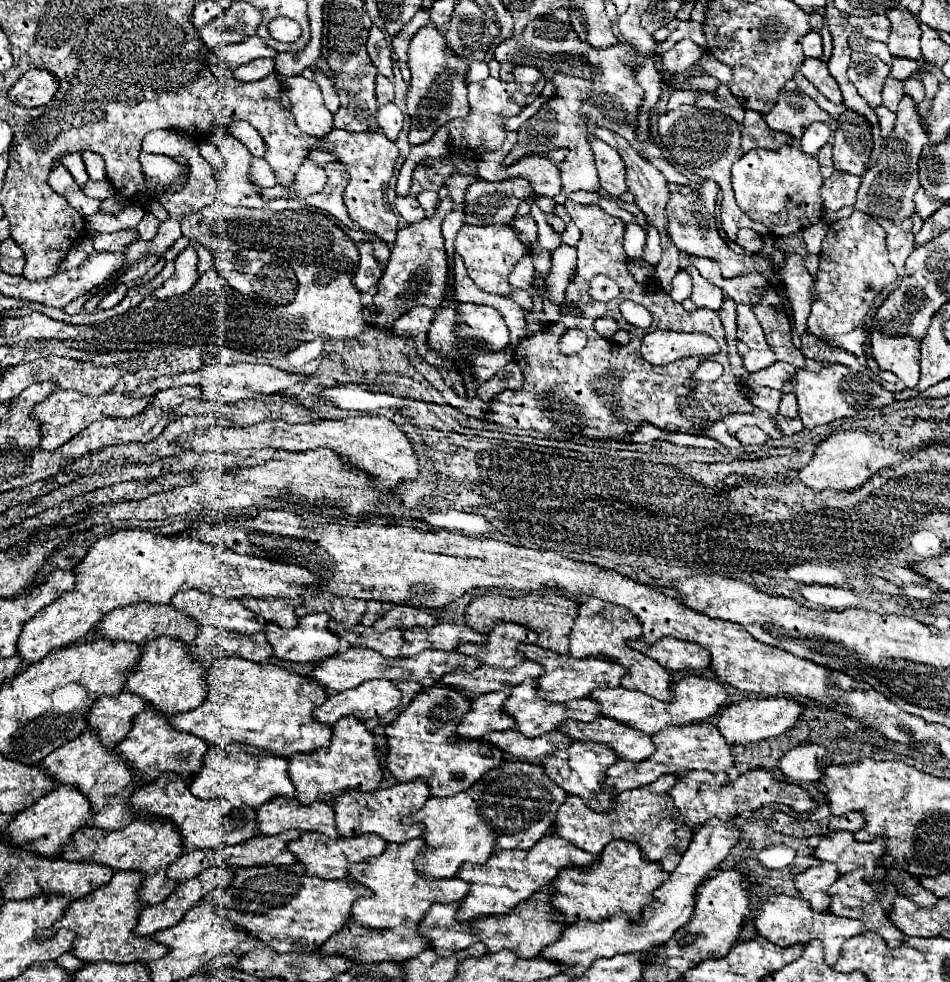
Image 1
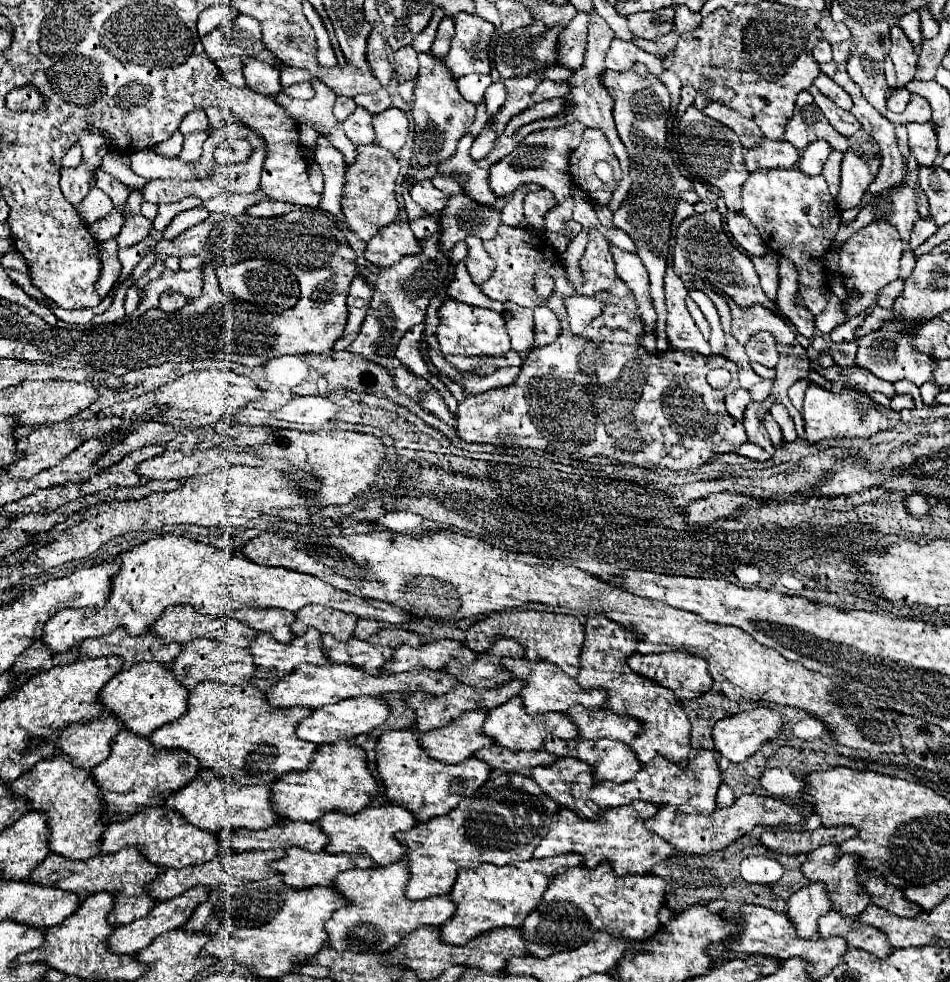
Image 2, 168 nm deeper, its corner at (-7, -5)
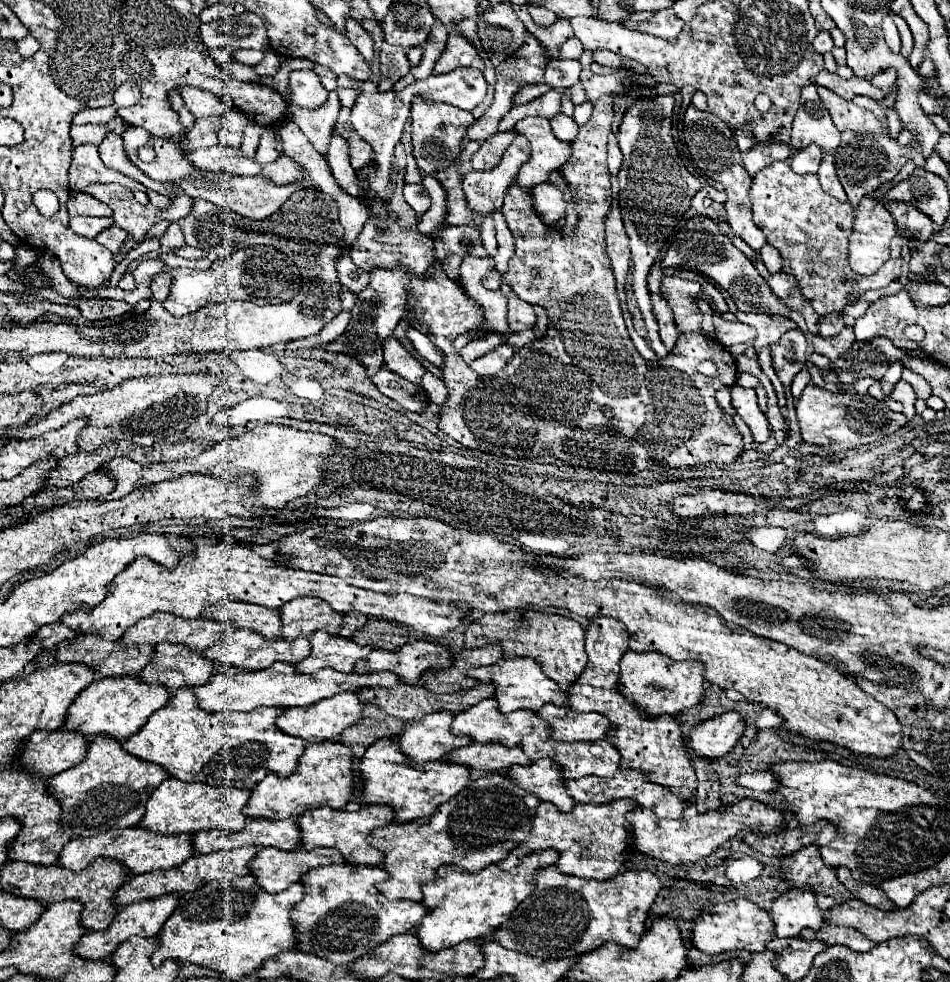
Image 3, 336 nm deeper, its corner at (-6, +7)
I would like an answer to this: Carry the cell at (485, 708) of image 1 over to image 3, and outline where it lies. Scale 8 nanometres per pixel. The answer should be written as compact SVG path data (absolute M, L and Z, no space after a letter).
M438 711L430 713L430 717L422 721L406 723L402 731L404 735L398 735L400 749L404 749L404 753L412 757L412 761L426 763L448 755L456 747L470 745L472 739L468 735L452 733L452 721L454 713Z

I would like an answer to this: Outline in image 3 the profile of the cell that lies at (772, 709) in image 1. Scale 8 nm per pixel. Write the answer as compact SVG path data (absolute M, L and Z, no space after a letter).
M736 711L722 713L696 725L688 737L688 747L692 747L700 757L722 757L740 741L744 727L746 723Z

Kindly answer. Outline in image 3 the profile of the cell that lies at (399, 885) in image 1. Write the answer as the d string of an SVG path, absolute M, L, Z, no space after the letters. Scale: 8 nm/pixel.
M326 865L326 867L316 867L302 877L302 883L306 885L306 897L298 903L298 909L292 913L292 921L296 923L296 933L298 933L298 951L314 953L320 957L326 957L338 965L342 963L354 963L360 955L370 953L370 949L378 947L380 943L388 941L392 935L408 933L414 927L420 925L420 921L430 913L422 901L406 901L406 899L396 899L390 901L378 889L374 883L386 881L388 873L382 867L370 867L370 865Z

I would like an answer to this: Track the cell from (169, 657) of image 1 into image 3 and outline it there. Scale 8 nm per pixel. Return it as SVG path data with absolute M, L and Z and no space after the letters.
M138 675L126 677L102 677L88 685L76 701L70 705L66 715L66 729L80 731L84 735L110 735L120 741L132 737L148 721L150 713L162 709L170 701L164 685L148 685Z

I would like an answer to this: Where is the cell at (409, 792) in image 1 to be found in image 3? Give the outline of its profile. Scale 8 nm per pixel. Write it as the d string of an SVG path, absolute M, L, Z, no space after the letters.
M362 805L358 811L338 811L332 807L318 807L308 813L304 813L298 823L302 827L302 847L314 849L314 847L338 847L338 851L346 857L348 863L358 865L380 865L382 863L382 851L374 849L368 843L368 837L374 829L388 825L394 821L394 809L388 805Z

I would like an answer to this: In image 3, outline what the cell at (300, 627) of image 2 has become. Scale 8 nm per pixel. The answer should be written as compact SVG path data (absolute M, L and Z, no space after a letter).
M298 597L280 609L282 617L282 637L294 639L300 635L310 635L316 629L336 635L342 627L344 615L330 609L326 601L318 597Z

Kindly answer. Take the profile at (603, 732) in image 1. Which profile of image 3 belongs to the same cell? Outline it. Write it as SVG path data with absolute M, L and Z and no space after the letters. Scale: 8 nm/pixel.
M530 733L522 739L520 747L524 749L524 753L528 757L532 757L532 761L542 759L542 757L550 757L554 761L558 761L558 765L562 765L562 775L566 775L566 779L580 779L586 775L598 775L598 777L612 777L618 769L620 769L620 753L618 749L608 741L608 739L600 739L600 741L554 741L554 739L538 739L536 733Z

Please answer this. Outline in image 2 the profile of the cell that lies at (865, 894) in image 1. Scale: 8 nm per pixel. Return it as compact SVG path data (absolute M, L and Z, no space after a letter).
M829 911L819 917L819 937L843 937L849 947L863 949L879 959L887 959L893 951L885 935L875 927L861 927L857 917L843 917L837 911Z

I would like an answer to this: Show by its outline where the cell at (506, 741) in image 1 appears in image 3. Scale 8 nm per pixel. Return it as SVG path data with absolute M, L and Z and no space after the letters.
M470 743L466 747L454 749L450 755L444 757L446 761L462 763L472 769L484 769L484 771L502 771L512 767L514 763L518 765L530 765L530 757L518 747L506 747L498 743Z

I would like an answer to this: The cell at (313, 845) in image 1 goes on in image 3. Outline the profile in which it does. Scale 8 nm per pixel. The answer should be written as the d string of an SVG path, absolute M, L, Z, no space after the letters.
M276 847L262 849L254 861L250 863L252 875L256 877L258 885L268 893L280 893L288 889L292 883L300 881L304 873L312 867L342 863L344 857L334 847L318 847L318 849L294 849L284 851Z

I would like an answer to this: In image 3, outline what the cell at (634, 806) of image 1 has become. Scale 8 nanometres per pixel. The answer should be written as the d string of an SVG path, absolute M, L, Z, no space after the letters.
M622 799L622 801L602 803L602 805L576 803L576 807L570 813L562 813L556 805L544 801L538 805L538 813L536 813L536 819L530 831L530 839L522 841L522 845L512 849L510 855L498 865L508 871L516 867L524 855L554 847L560 851L560 859L556 865L562 873L578 875L586 879L598 879L598 881L610 879L622 871L626 863L626 853L632 851L632 845L630 845L632 825L626 821L626 811L632 811L634 807L638 807L636 801Z

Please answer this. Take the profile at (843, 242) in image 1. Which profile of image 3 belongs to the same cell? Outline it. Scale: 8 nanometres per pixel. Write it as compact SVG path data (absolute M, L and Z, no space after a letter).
M864 197L858 205L858 215L854 219L854 229L848 241L848 263L854 273L874 275L890 259L890 241L896 235L896 225L892 213L880 201Z

